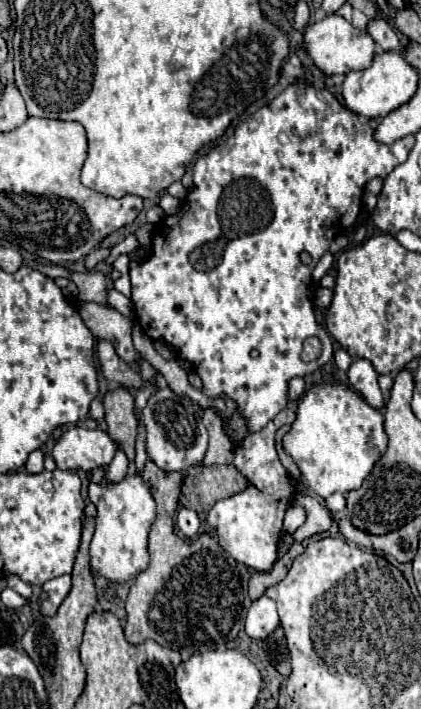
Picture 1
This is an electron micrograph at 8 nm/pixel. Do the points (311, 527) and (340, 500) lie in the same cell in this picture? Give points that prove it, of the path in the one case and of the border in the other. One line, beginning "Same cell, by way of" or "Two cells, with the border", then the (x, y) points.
Two cells, with the border (322, 499), (324, 505), (326, 506), (326, 509), (328, 509), (328, 511), (331, 512), (331, 514), (334, 516)

